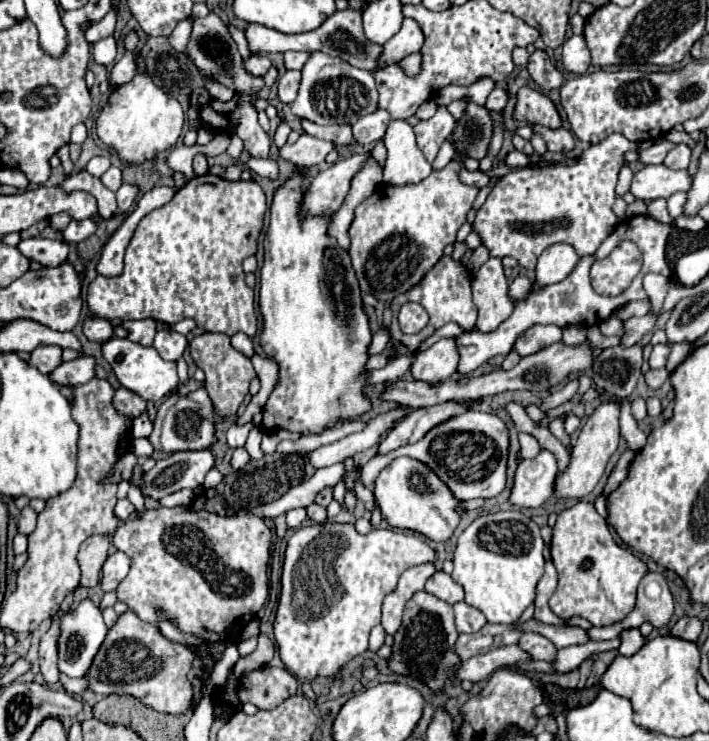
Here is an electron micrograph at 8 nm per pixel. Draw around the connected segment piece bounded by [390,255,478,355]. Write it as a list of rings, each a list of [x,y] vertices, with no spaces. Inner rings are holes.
[[[444,255],[444,257],[434,265],[434,269],[424,275],[424,279],[422,279],[422,283],[418,283],[418,287],[412,287],[410,291],[406,291],[406,293],[394,297],[392,303],[390,303],[390,309],[392,309],[392,329],[390,329],[390,335],[392,335],[392,339],[400,341],[400,343],[408,349],[410,355],[416,353],[416,349],[420,347],[422,341],[426,341],[434,331],[438,331],[440,327],[444,327],[444,325],[450,323],[450,321],[458,323],[462,329],[472,329],[472,327],[476,325],[478,311],[476,311],[474,301],[472,301],[470,271],[468,271],[468,267],[462,265],[460,261],[454,261],[452,257]],[[406,301],[418,301],[418,303],[428,311],[428,315],[430,315],[428,325],[426,325],[420,333],[416,333],[416,335],[404,335],[402,329],[400,329],[400,325],[398,325],[398,311],[400,311],[400,307],[402,307]]]

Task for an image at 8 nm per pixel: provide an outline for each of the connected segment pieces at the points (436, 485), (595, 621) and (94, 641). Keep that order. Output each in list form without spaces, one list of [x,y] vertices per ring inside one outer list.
[[[398,457],[380,471],[374,495],[382,517],[390,523],[390,527],[418,531],[432,541],[446,543],[464,515],[460,501],[450,495],[450,487],[446,487],[446,483],[442,483],[442,479],[438,479],[426,463],[418,463],[418,459],[410,457]]]
[[[584,499],[558,515],[554,535],[552,561],[560,579],[558,589],[550,597],[550,609],[564,619],[578,615],[594,627],[620,623],[636,605],[636,589],[648,573],[646,563],[630,549],[616,545],[604,517],[600,517],[594,505]]]
[[[84,599],[78,605],[74,605],[62,617],[62,635],[58,639],[58,669],[60,669],[60,673],[64,673],[68,677],[84,677],[86,671],[90,669],[90,663],[94,661],[94,655],[102,647],[106,635],[108,635],[108,627],[102,619],[102,613],[90,599]]]

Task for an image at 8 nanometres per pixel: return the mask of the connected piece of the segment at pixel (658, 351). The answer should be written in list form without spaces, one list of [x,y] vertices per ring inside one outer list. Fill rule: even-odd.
[[[654,345],[652,349],[652,355],[650,355],[650,367],[652,369],[658,369],[658,367],[664,367],[666,361],[668,361],[668,355],[670,355],[670,347],[668,345]]]

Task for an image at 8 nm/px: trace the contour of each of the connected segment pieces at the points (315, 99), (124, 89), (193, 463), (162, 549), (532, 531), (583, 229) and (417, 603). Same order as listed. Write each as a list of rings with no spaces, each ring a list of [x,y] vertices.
[[[312,53],[306,65],[302,67],[302,83],[298,89],[298,97],[292,103],[292,113],[300,119],[314,121],[318,125],[336,125],[348,123],[354,125],[360,117],[370,115],[378,109],[378,89],[374,75],[370,71],[362,71],[352,67],[344,59],[330,57],[326,53]]]
[[[136,71],[132,81],[114,87],[100,111],[96,131],[102,143],[112,147],[128,167],[138,167],[158,153],[174,147],[182,135],[184,123],[186,117],[182,105],[174,97],[168,97],[160,87],[156,87],[146,71]]]
[[[210,447],[202,451],[170,453],[146,473],[144,493],[158,501],[160,497],[184,487],[194,489],[204,483],[204,477],[214,467],[214,463],[216,455]]]
[[[186,505],[144,509],[142,513],[134,513],[112,535],[114,547],[132,559],[128,577],[116,589],[118,601],[126,603],[142,621],[156,623],[160,619],[176,619],[180,631],[192,633],[206,643],[234,643],[268,597],[270,541],[272,535],[266,523],[250,513],[218,515],[194,511]]]
[[[498,511],[488,513],[474,519],[458,537],[458,545],[454,551],[454,571],[452,579],[460,583],[466,591],[466,603],[480,609],[488,623],[514,623],[522,611],[534,603],[536,583],[544,575],[544,557],[542,557],[544,541],[540,537],[540,527],[532,521],[532,517],[522,511]]]
[[[614,133],[584,149],[574,165],[554,163],[512,169],[498,179],[486,203],[480,207],[472,225],[474,231],[478,231],[492,257],[512,255],[528,271],[534,271],[542,251],[554,243],[570,243],[578,255],[592,255],[618,225],[612,213],[614,189],[624,155],[632,149],[638,147],[624,135]]]
[[[420,591],[406,603],[402,625],[394,633],[394,645],[392,655],[388,659],[388,669],[396,675],[408,675],[422,681],[434,695],[438,695],[448,687],[460,685],[456,671],[462,665],[462,659],[456,653],[456,639],[458,631],[454,625],[452,605],[440,601],[438,597],[426,591]]]

